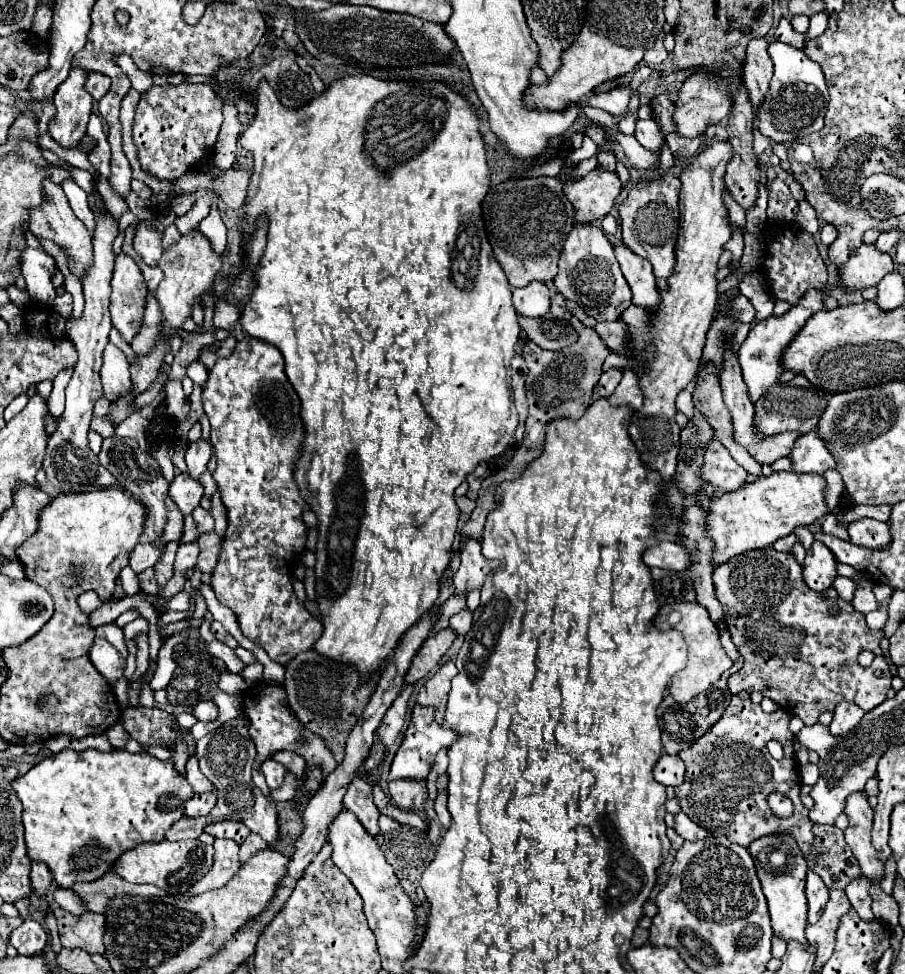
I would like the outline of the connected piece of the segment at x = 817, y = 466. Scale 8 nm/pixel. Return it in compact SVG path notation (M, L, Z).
M811 431L807 435L801 435L793 449L791 449L791 461L795 473L825 473L827 469L835 467L835 457L823 443L821 435L817 431Z

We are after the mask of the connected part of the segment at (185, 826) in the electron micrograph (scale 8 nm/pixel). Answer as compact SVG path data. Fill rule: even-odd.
M207 815L205 817L199 817L199 819L179 819L169 831L167 831L167 835L165 835L165 839L169 839L169 841L179 841L179 839L197 839L201 833L203 833L203 829L205 829L205 825L209 825L211 823L211 819L207 819Z

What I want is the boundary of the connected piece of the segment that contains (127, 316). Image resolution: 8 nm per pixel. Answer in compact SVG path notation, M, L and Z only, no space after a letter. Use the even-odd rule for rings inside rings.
M119 253L115 259L111 287L113 293L109 311L113 327L117 327L121 335L131 343L143 323L147 285L137 263L125 253Z

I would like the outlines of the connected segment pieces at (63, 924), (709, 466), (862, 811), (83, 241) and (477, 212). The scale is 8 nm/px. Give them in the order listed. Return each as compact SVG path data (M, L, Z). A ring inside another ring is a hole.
M57 907L53 911L57 923L59 923L59 939L61 945L67 949L85 949L91 955L103 955L105 953L105 915L103 913L83 913L79 917L63 911Z
M711 441L707 445L705 453L705 463L701 467L701 477L711 483L715 489L725 489L725 491L735 491L745 485L747 473L743 467L739 467L731 453L723 449L719 441Z
M853 793L847 797L845 813L849 815L849 827L845 829L845 841L853 849L855 857L861 863L863 875L871 881L881 881L885 873L885 863L879 863L875 849L871 847L871 819L873 809L867 803L865 793Z
M45 181L43 183L45 187L45 195L49 197L49 201L43 205L43 207L35 207L31 213L33 217L33 223L29 227L29 231L37 237L43 237L43 239L49 239L53 241L65 255L67 255L67 265L69 265L69 271L79 277L83 275L83 271L87 271L87 267L91 267L91 259L93 259L93 251L91 251L91 235L87 233L83 221L79 221L75 217L75 213L71 211L69 207L69 201L63 193L61 187L57 187L55 183L51 181Z
M361 73L361 75L347 75L343 79L333 81L321 95L317 95L311 103L291 111L287 107L281 105L281 101L275 97L271 85L265 79L259 79L257 91L253 93L255 99L255 121L243 131L243 135L239 137L241 145L245 149L249 149L255 157L255 169L251 175L251 183L249 183L249 191L247 191L247 207L245 207L245 221L241 225L243 237L247 239L247 235L253 231L255 227L255 219L263 213L267 213L269 217L269 239L267 239L267 249L261 257L259 269L255 273L257 279L257 287L251 293L249 303L243 307L243 315L241 315L241 327L249 333L249 335L259 335L261 341L275 345L283 357L285 357L285 373L291 381L291 385L295 387L303 411L303 423L307 429L307 437L305 437L305 447L303 447L303 455L295 467L295 481L303 491L303 497L307 499L309 507L315 511L317 519L319 519L319 543L317 543L317 565L315 565L315 575L317 575L317 605L321 609L323 615L323 635L321 639L315 643L315 649L331 659L343 661L343 663L353 663L357 667L357 671L365 677L367 673L375 671L383 659L393 651L393 647L397 645L401 633L405 633L417 619L421 619L423 613L427 613L433 603L439 597L439 577L443 575L443 571L447 569L447 563L451 559L451 545L455 539L455 531L457 531L457 521L459 521L459 509L455 505L455 497L453 491L465 481L465 475L469 471L473 471L477 467L479 461L487 461L495 455L501 455L508 446L512 444L513 431L517 428L517 411L513 401L513 391L511 391L511 365L509 361L515 355L515 345L517 345L517 335L519 335L519 323L517 323L517 313L513 309L511 303L511 285L507 283L507 275L505 271L499 267L499 261L495 259L493 251L491 251L491 243L487 239L487 231L485 231L485 221L483 221L483 199L487 197L487 191L491 189L491 169L487 165L487 151L485 151L485 141L483 135L479 131L479 113L477 107L463 95L459 93L455 87L451 87L445 81L429 81L425 85L417 85L413 81L389 81L389 79L379 79L375 75L369 73ZM307 489L313 491L313 499L307 497Z

